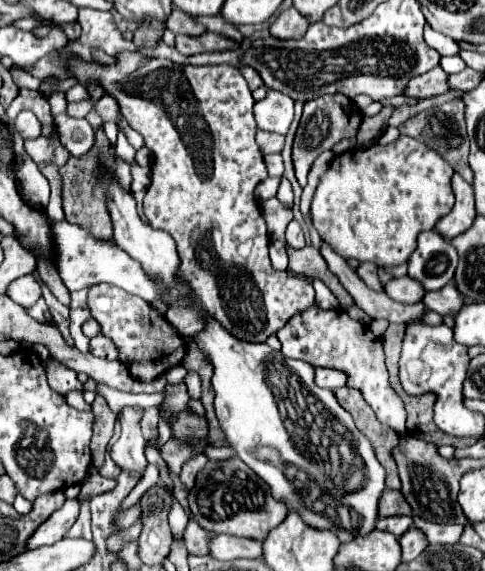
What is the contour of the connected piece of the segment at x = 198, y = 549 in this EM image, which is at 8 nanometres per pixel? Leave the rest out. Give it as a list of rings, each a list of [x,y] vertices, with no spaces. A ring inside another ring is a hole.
[[[189,521],[187,529],[185,529],[185,545],[187,551],[193,555],[209,555],[209,541],[211,541],[211,533],[203,531],[203,527],[199,527],[199,523]]]

